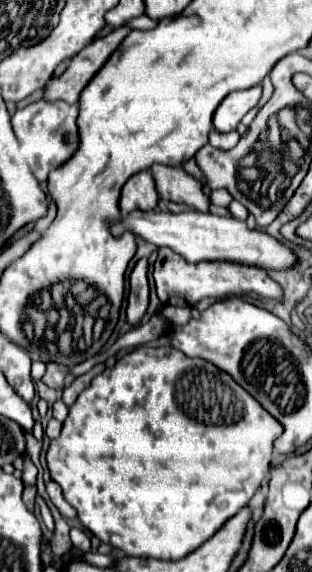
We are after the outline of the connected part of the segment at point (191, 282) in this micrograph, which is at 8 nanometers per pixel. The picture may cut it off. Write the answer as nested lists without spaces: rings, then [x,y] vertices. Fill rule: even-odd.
[[[161,247],[155,269],[153,269],[153,279],[157,287],[157,295],[163,305],[173,305],[173,307],[195,307],[199,301],[207,297],[241,297],[247,293],[257,293],[267,299],[283,299],[283,289],[279,283],[275,283],[267,271],[261,271],[259,267],[249,267],[249,265],[235,265],[235,263],[189,263],[185,257],[177,255],[169,247]]]

